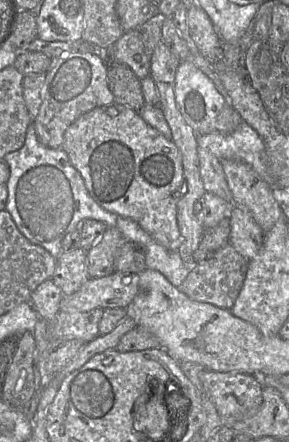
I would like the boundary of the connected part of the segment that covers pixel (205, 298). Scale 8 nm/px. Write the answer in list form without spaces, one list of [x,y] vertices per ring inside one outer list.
[[[229,243],[210,259],[195,265],[179,290],[193,301],[208,303],[230,310],[234,305],[246,278],[249,261]]]

